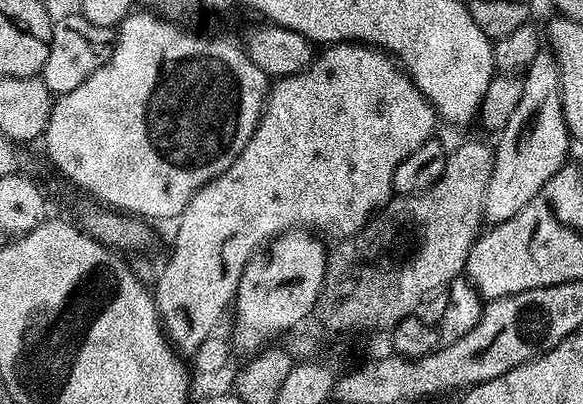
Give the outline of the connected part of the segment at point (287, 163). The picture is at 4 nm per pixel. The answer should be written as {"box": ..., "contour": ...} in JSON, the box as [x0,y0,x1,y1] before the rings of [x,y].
{"box":[153,43,437,354],"contour":[[[340,43],[337,45],[328,45],[322,50],[323,54],[316,56],[310,66],[302,69],[300,73],[294,73],[288,77],[278,78],[270,86],[267,100],[263,106],[263,114],[259,117],[257,127],[245,143],[241,155],[233,159],[233,163],[217,179],[205,183],[189,199],[185,211],[180,213],[177,218],[179,226],[175,229],[175,246],[171,249],[171,254],[167,257],[167,262],[163,265],[163,270],[159,273],[159,278],[153,284],[153,296],[155,299],[155,309],[159,313],[159,320],[163,323],[163,331],[167,335],[167,340],[180,354],[195,353],[207,341],[207,336],[219,325],[219,320],[223,317],[223,312],[232,308],[235,300],[235,292],[239,286],[241,275],[249,263],[249,259],[254,257],[260,249],[268,243],[287,233],[290,229],[306,229],[320,238],[335,237],[342,239],[344,237],[353,237],[364,225],[370,222],[373,214],[382,209],[393,196],[391,184],[393,183],[393,171],[407,158],[410,153],[417,151],[421,143],[432,140],[437,122],[437,114],[431,104],[417,91],[417,87],[411,82],[406,72],[388,54],[382,49],[377,49],[369,45],[358,43]]]}

